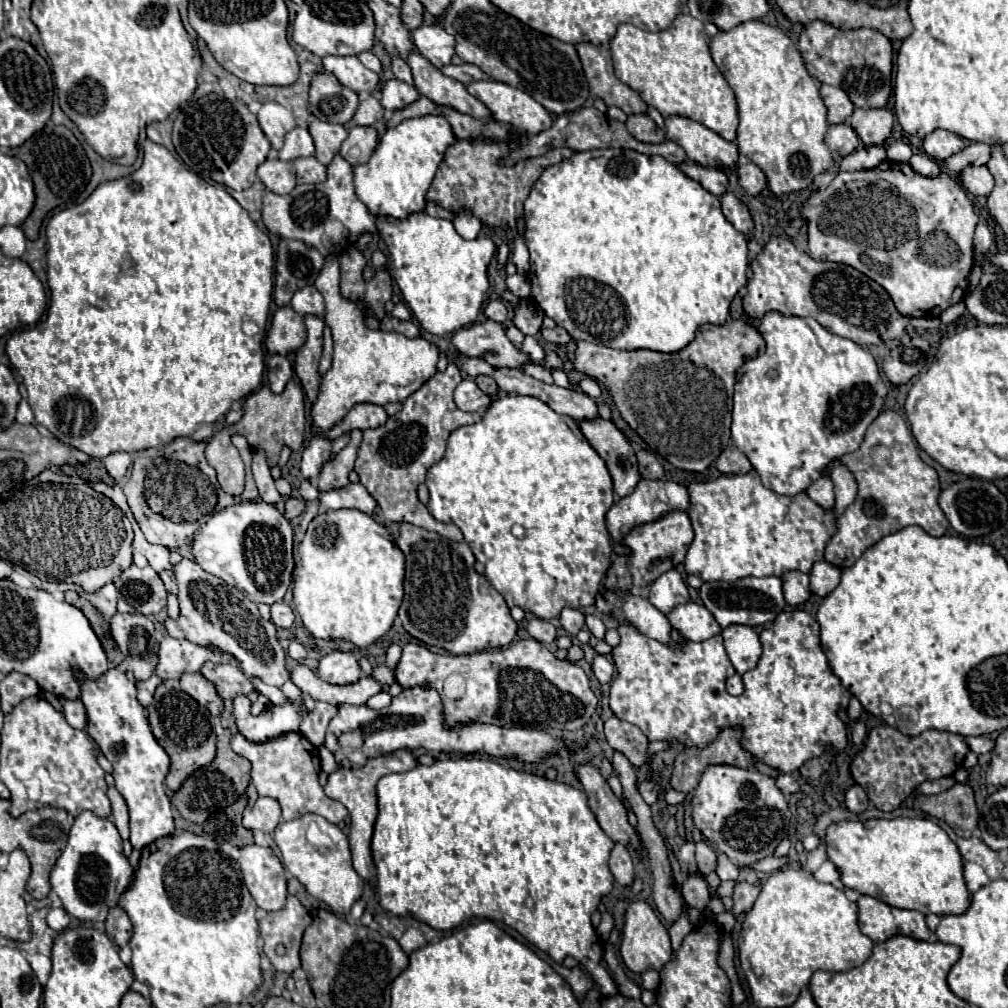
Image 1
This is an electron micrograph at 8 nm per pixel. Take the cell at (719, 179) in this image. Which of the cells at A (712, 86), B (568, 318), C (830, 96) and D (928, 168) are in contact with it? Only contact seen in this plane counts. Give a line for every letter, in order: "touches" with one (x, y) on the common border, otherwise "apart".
A: apart
B: touches (697, 181)
C: apart
D: apart

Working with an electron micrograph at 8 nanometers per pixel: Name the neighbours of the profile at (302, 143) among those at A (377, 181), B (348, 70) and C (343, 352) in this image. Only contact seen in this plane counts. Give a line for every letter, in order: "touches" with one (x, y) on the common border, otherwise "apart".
A: apart
B: apart
C: apart

